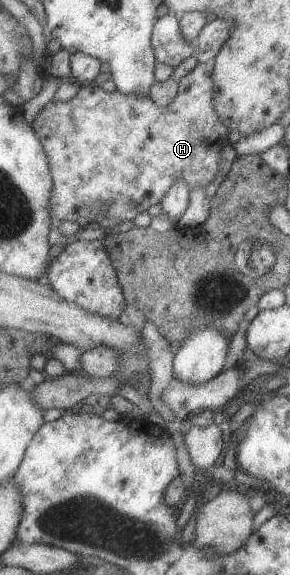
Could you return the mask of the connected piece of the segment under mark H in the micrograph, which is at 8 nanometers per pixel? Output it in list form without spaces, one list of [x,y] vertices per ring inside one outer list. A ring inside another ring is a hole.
[[[213,62],[210,63],[198,63],[197,67],[189,73],[180,82],[179,92],[177,99],[167,105],[167,107],[161,107],[153,97],[150,95],[134,95],[125,94],[121,91],[115,90],[112,93],[107,93],[101,86],[86,84],[82,85],[79,94],[71,101],[50,101],[45,104],[38,113],[37,117],[32,123],[32,127],[35,127],[35,133],[39,135],[39,139],[43,141],[43,147],[47,153],[49,164],[51,165],[51,172],[54,176],[55,187],[53,191],[53,197],[51,197],[51,213],[56,220],[72,221],[79,225],[80,230],[84,229],[102,229],[103,231],[115,231],[115,234],[126,233],[131,228],[131,223],[135,217],[139,217],[139,214],[144,211],[149,211],[153,205],[157,203],[162,204],[165,195],[171,191],[171,187],[177,185],[177,181],[185,179],[187,185],[193,189],[199,189],[199,187],[206,187],[215,179],[215,175],[219,171],[219,160],[221,157],[221,151],[223,147],[229,146],[229,127],[227,123],[223,123],[221,115],[217,113],[217,109],[213,107]]]

